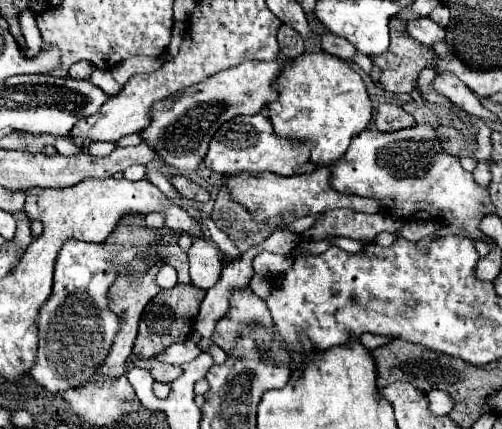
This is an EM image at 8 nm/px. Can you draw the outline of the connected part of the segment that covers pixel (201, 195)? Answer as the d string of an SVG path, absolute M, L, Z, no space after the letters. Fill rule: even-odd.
M174 176L174 178L172 178L172 184L174 184L174 188L176 188L184 198L188 198L188 200L194 200L194 202L208 202L208 200L210 200L210 194L208 194L206 188L202 188L202 186L198 186L198 184L190 182L190 180L184 178L184 176Z

